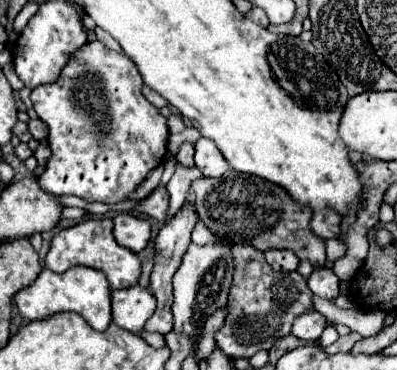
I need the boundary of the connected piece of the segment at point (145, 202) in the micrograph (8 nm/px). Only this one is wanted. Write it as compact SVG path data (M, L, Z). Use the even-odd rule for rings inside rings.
M159 185L151 195L147 195L145 199L141 199L135 205L135 211L149 215L149 217L155 217L157 221L165 221L167 207L169 207L169 193L163 185Z

